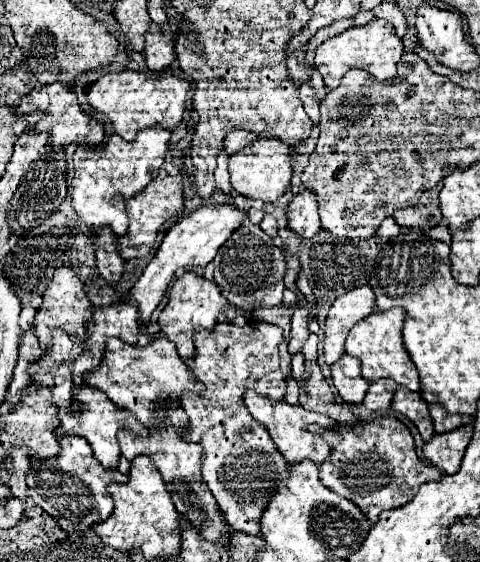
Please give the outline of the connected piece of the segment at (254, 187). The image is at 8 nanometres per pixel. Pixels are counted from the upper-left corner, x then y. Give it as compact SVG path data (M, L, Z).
M259 138L251 146L229 156L229 174L233 190L263 202L275 202L289 190L289 180L293 176L293 148L279 138Z

